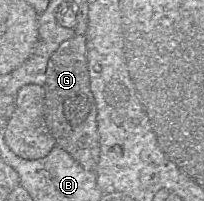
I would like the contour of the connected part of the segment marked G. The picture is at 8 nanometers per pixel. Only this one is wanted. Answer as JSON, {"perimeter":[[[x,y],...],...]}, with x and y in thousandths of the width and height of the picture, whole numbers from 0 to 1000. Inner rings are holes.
{"perimeter":[[[368,174],[343,199],[304,209],[240,289],[225,398],[206,428],[221,453],[216,587],[240,652],[270,687],[275,721],[338,761],[412,841],[466,851],[485,801],[490,716],[475,647],[475,537],[441,443],[422,254],[417,174]]]}

